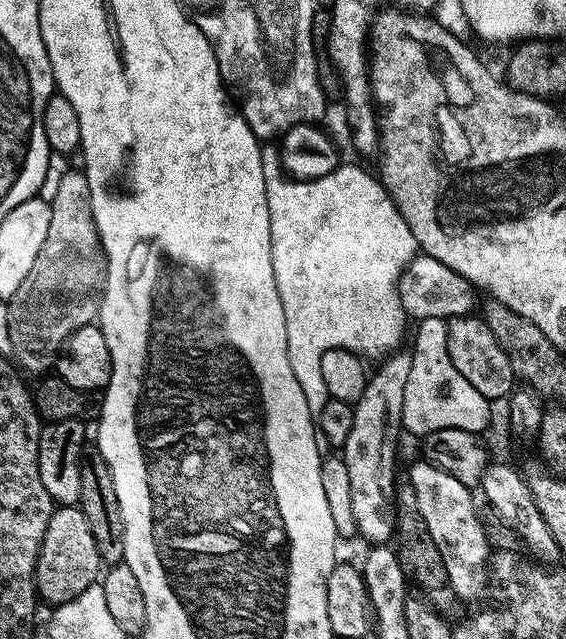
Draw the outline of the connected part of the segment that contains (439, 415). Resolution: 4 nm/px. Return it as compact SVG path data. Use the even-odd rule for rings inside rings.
M428 317L417 320L418 332L414 335L414 351L409 352L412 369L408 369L408 385L404 385L404 413L402 426L407 432L425 437L436 430L462 429L482 433L489 428L490 400L484 398L476 388L452 365L452 357L448 357L447 320L440 317Z

